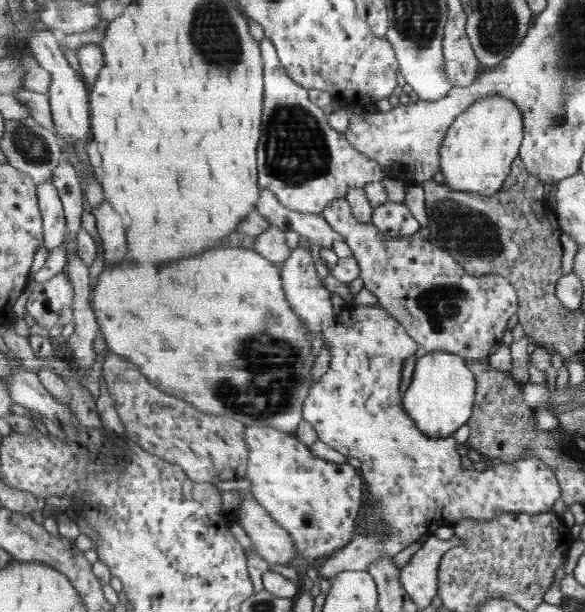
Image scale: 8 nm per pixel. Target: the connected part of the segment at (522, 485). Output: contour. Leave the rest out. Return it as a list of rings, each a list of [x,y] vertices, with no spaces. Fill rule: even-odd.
[[[296,247],[290,257],[283,263],[279,263],[278,267],[282,269],[282,279],[284,282],[284,288],[286,289],[287,300],[290,301],[291,308],[294,309],[299,319],[303,321],[305,328],[310,332],[312,338],[321,338],[328,345],[328,352],[330,353],[330,365],[328,371],[320,378],[320,381],[315,383],[313,387],[310,388],[309,396],[305,400],[304,405],[304,419],[310,422],[314,429],[317,431],[319,438],[325,444],[333,446],[333,449],[340,452],[345,457],[357,458],[361,464],[361,472],[365,476],[365,482],[369,484],[369,490],[374,496],[374,505],[371,510],[367,513],[367,529],[369,532],[358,532],[355,536],[355,540],[349,544],[343,550],[337,552],[330,559],[323,561],[321,567],[319,568],[319,574],[327,577],[328,579],[338,575],[339,573],[345,571],[369,571],[369,567],[373,564],[373,561],[377,559],[392,559],[396,554],[399,554],[401,550],[409,548],[413,542],[421,540],[423,536],[433,537],[433,534],[439,530],[439,528],[445,527],[455,527],[457,522],[461,519],[473,519],[473,521],[491,521],[493,517],[499,517],[501,513],[523,513],[525,515],[539,515],[539,513],[548,512],[551,506],[557,498],[561,495],[561,488],[559,487],[557,478],[554,476],[554,471],[549,468],[546,464],[543,464],[541,460],[535,458],[528,451],[524,451],[524,456],[518,458],[515,462],[503,463],[503,462],[493,462],[488,468],[483,471],[477,471],[473,469],[472,466],[463,467],[459,463],[459,450],[457,450],[458,440],[453,437],[447,437],[442,439],[436,439],[435,437],[427,436],[424,432],[419,430],[416,420],[406,411],[404,404],[404,397],[402,397],[402,380],[403,380],[403,369],[406,360],[417,352],[419,348],[418,341],[414,339],[407,332],[406,326],[397,321],[387,309],[381,306],[355,306],[349,304],[345,309],[340,310],[337,314],[335,308],[333,308],[333,302],[331,302],[331,292],[325,288],[321,280],[319,279],[319,274],[317,274],[317,268],[315,268],[315,260],[313,260],[312,251],[310,249],[305,249],[304,247]],[[377,529],[387,529],[387,540],[381,538],[381,532]]]

